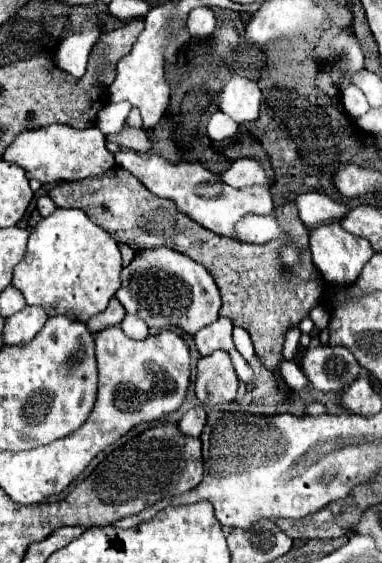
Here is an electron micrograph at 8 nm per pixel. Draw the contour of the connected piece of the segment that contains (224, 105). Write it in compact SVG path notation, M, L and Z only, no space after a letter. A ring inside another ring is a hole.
M233 74L219 94L219 110L231 116L237 124L257 120L259 106L261 106L259 86L239 74Z

